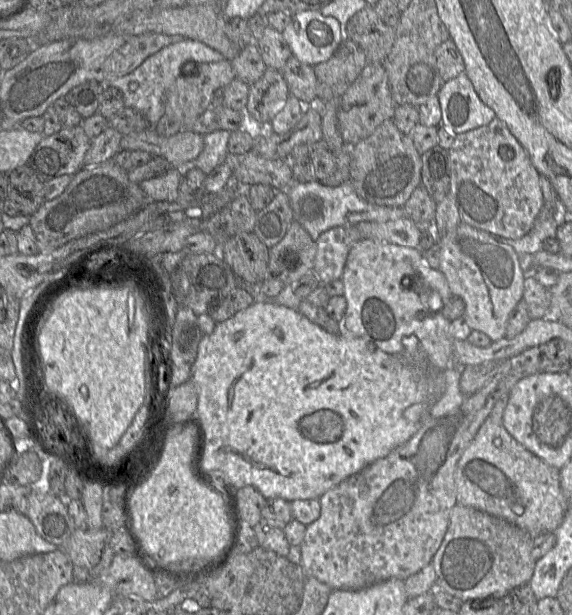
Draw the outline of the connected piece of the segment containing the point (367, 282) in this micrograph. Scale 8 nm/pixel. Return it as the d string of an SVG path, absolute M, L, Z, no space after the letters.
M363 238L350 249L341 280L344 286L343 296L347 301L342 322L343 333L360 337L389 354L403 352L409 344L403 344L402 339L415 336L433 366L444 371L452 364L455 339L449 331L451 321L443 316L441 310L432 311L428 305L428 298L429 294L435 291L445 305L453 294L444 274L425 262L420 249Z

